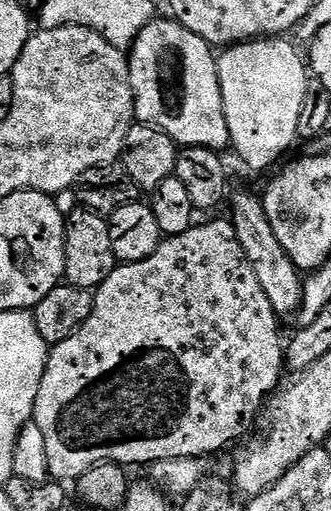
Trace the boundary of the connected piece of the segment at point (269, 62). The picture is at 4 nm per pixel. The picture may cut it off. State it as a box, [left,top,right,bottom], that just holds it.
[217,36,308,170]

